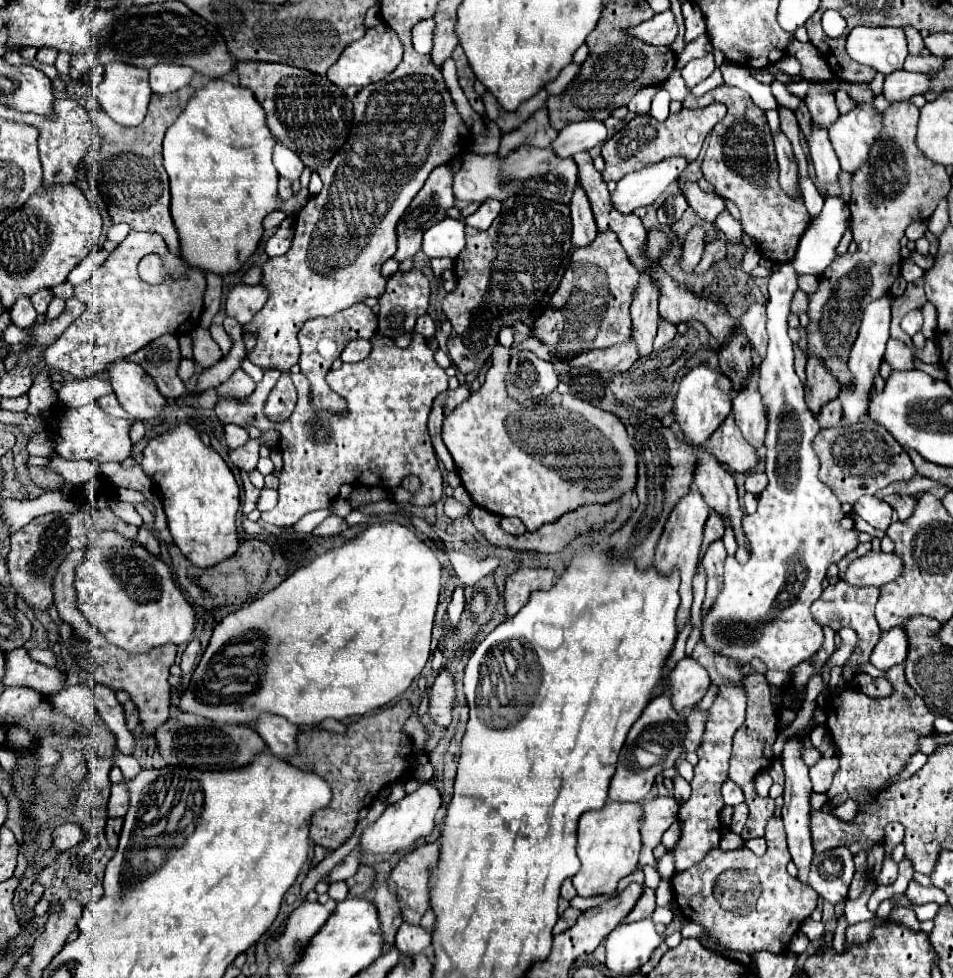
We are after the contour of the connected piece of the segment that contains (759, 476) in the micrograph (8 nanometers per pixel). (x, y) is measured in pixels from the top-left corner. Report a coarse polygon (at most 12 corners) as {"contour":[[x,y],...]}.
{"contour":[[761,471],[747,475],[745,491],[759,495],[767,487]]}

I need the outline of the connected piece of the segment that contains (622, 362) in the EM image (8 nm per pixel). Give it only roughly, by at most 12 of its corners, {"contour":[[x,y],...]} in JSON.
{"contour":[[635,337],[573,357],[575,367],[621,373],[637,359]]}

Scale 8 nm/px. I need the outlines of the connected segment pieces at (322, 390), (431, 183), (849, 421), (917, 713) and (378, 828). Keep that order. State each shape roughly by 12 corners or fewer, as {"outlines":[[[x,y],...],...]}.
{"outlines":[[[359,303],[299,329],[311,405],[347,415],[325,375],[353,339],[371,339],[377,317]],[[437,167],[397,227],[395,259],[421,249],[423,233],[455,205],[451,171]],[[889,295],[869,303],[841,387],[843,425],[867,415],[889,339]],[[883,677],[885,699],[849,687],[825,703],[839,769],[833,807],[877,799],[935,715],[907,685]],[[431,783],[389,805],[359,839],[363,853],[411,849],[431,835],[441,795]]]}

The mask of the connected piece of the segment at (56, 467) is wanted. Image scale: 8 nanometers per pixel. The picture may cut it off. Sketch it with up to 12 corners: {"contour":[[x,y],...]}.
{"contour":[[51,457],[49,467],[67,483],[85,485],[101,473],[93,461]]}

